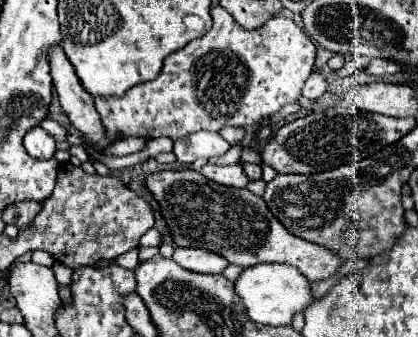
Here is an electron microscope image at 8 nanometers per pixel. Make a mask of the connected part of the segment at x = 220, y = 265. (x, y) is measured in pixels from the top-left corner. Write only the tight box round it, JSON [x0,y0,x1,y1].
[172,247,228,273]

